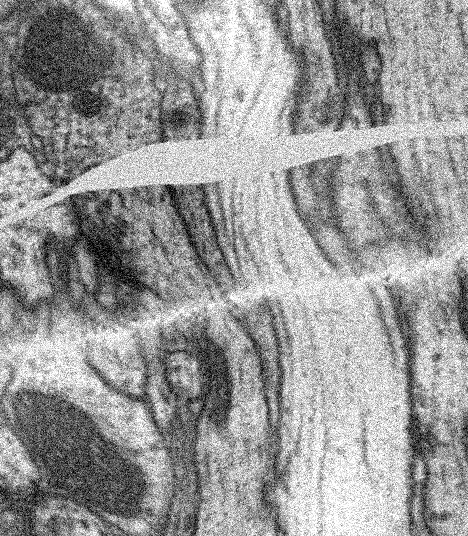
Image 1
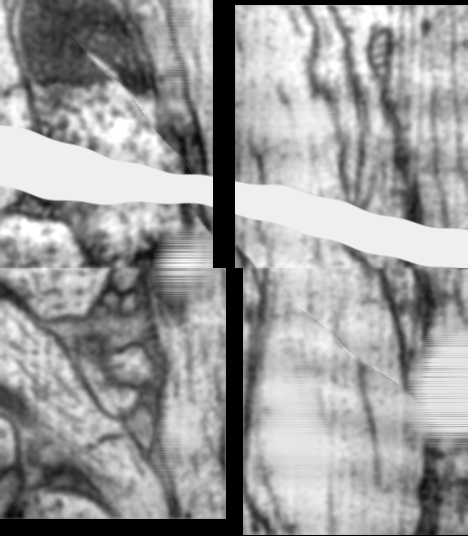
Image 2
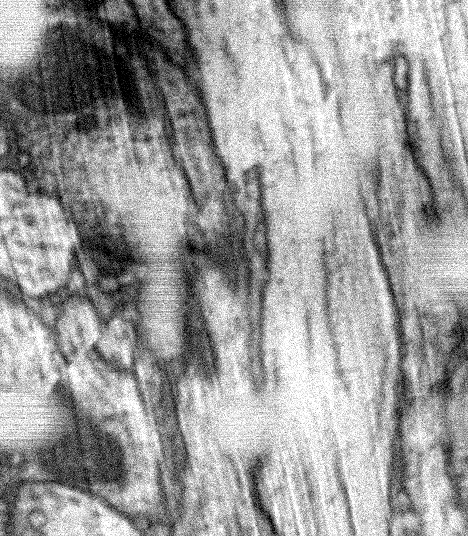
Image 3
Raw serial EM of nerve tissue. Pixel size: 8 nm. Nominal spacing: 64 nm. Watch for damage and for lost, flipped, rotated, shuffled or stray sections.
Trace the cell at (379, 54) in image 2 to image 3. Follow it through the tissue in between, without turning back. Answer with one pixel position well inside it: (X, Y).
(401, 66)

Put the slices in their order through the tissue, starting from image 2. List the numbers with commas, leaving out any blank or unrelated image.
2, 3, 1

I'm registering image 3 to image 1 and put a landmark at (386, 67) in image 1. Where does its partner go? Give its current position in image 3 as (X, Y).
(415, 72)

